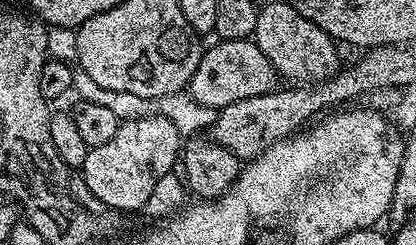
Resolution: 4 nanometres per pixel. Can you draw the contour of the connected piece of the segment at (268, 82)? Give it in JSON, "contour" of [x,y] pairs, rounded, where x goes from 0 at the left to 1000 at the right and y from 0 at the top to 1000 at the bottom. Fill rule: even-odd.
{"contour":[[[611,159],[531,163],[522,188],[490,208],[481,261],[459,318],[454,380],[474,420],[519,449],[550,433],[575,404],[632,388],[663,355],[661,273],[613,180]]]}

